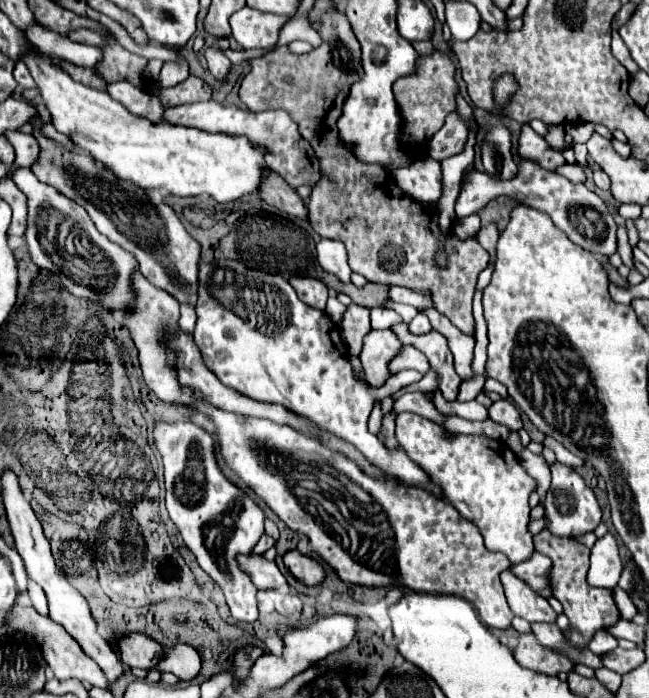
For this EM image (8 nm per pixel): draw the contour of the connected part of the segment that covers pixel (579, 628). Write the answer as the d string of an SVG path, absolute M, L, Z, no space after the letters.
M543 530L535 536L535 550L551 558L551 570L549 570L549 588L553 596L563 604L563 612L571 622L571 630L565 630L567 644L571 648L587 648L593 634L597 630L611 628L619 622L619 610L613 600L613 590L607 588L593 588L587 582L587 570L589 570L589 548L579 544L573 538L559 538L551 532Z

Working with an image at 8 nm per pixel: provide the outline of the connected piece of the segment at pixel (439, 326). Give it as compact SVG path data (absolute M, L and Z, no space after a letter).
M435 308L423 310L423 314L427 314L427 318L431 320L433 330L439 330L439 334L443 334L449 342L449 350L455 356L455 370L463 380L473 378L473 370L471 370L471 362L473 362L473 346L475 346L475 338L463 334L459 328L455 328L443 314L439 314Z

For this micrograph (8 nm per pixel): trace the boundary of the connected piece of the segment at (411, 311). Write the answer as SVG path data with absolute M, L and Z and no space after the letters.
M391 299L386 300L383 303L383 306L385 308L395 310L395 312L397 312L401 316L403 322L405 323L410 323L411 320L413 320L413 318L415 318L415 316L418 314L418 310L413 306L396 303L396 302L393 302Z

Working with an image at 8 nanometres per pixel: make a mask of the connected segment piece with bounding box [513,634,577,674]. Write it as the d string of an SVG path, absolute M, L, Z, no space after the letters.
M521 634L513 654L523 668L537 670L543 674L559 674L559 672L569 674L575 670L575 664L577 664L571 658L567 658L563 652L535 642L533 634Z

